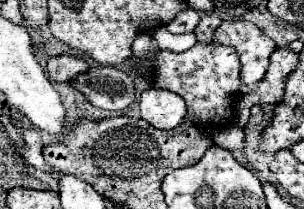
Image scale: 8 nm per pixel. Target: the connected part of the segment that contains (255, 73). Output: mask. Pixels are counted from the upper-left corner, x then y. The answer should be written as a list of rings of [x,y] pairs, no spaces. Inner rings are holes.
[[[230,21],[230,25],[226,23],[220,27],[220,37],[216,35],[218,29],[214,33],[216,43],[220,41],[222,45],[232,45],[236,49],[242,63],[242,81],[246,85],[262,81],[268,69],[268,57],[276,49],[276,43],[250,21]]]

